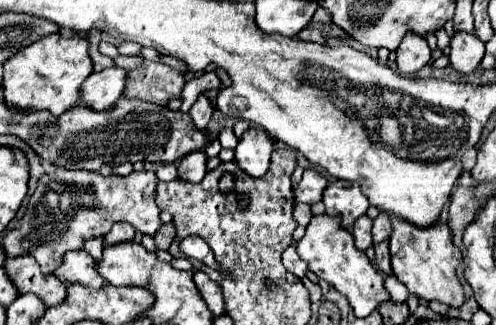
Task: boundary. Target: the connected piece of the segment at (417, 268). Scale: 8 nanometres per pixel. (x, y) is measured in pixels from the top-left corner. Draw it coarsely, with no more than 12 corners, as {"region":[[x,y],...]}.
{"region":[[393,218],[391,268],[409,294],[461,308],[449,226]]}

